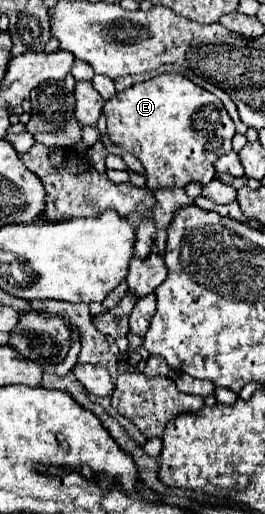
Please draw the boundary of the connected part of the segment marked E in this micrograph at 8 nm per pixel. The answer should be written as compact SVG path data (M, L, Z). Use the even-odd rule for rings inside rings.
M159 74L135 84L103 106L107 116L109 140L135 154L147 172L151 190L163 186L187 186L189 182L207 184L215 178L213 162L231 152L235 124L221 100L181 74Z

